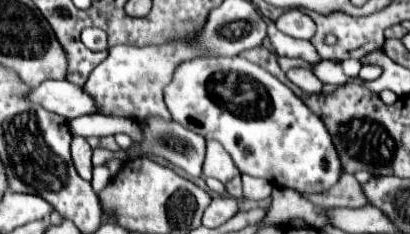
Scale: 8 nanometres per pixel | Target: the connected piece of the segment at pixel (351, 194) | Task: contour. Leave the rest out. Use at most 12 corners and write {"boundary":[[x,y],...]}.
{"boundary":[[343,173],[319,195],[303,195],[313,205],[363,207],[359,181]]}

